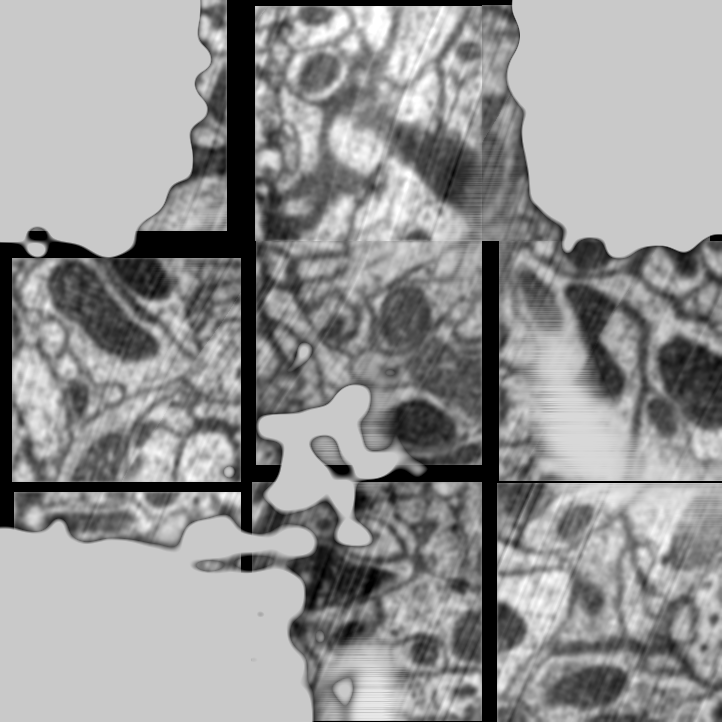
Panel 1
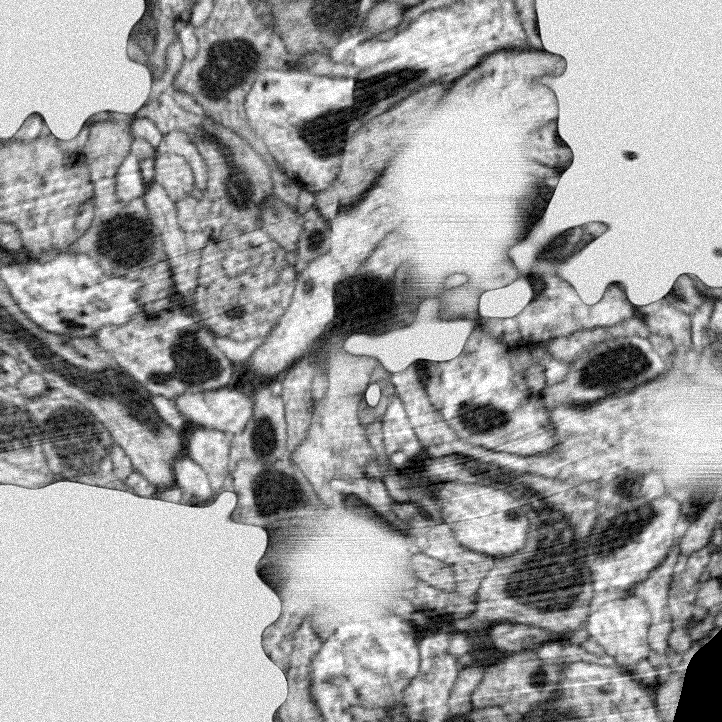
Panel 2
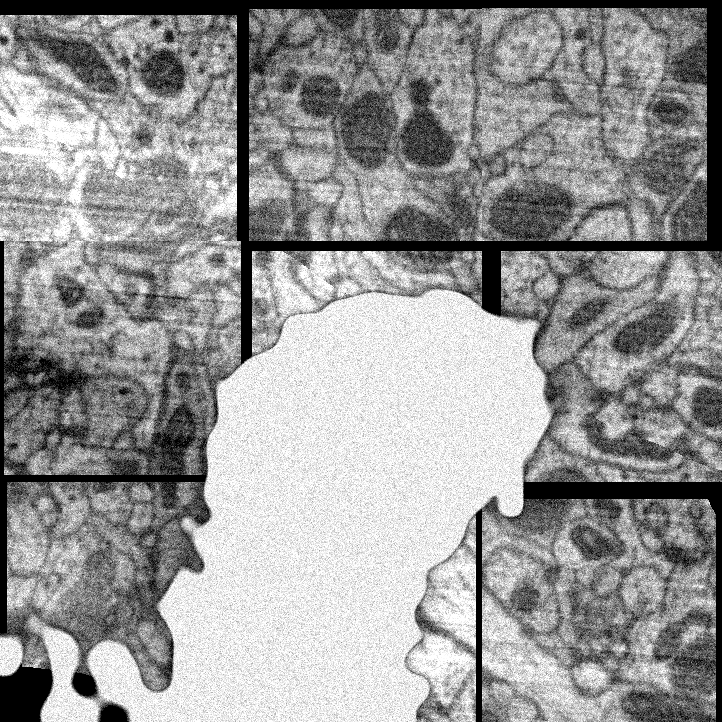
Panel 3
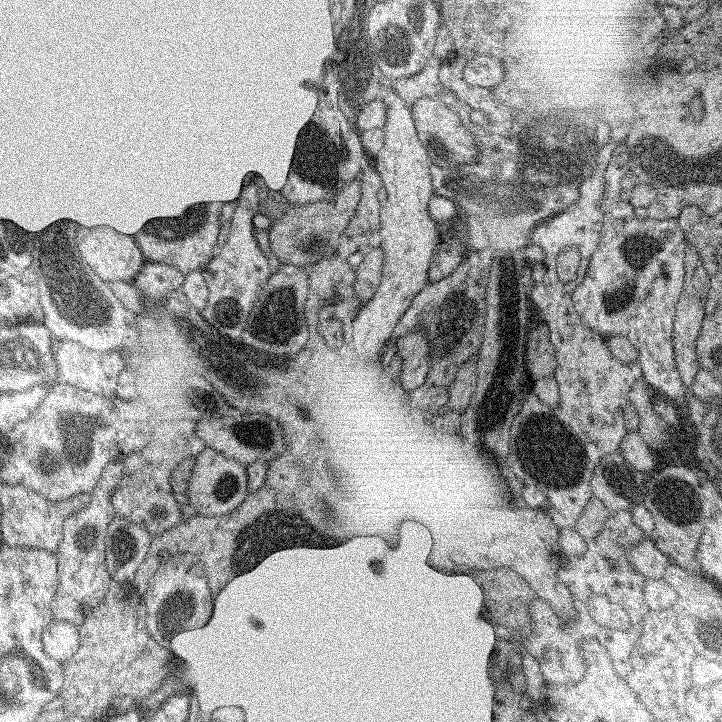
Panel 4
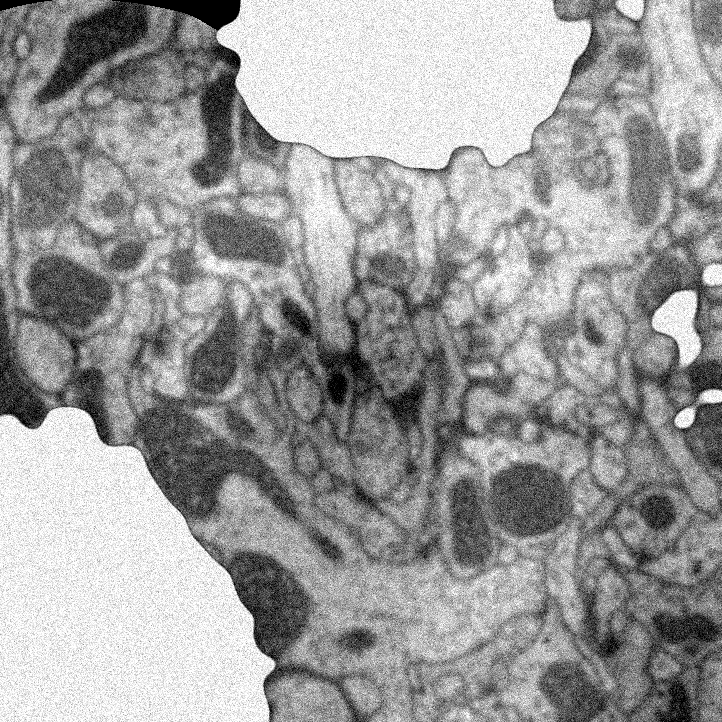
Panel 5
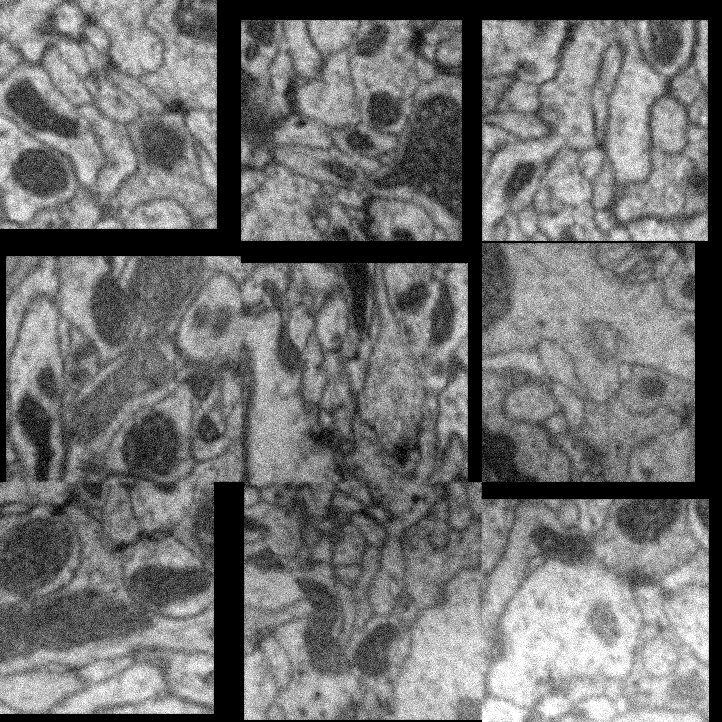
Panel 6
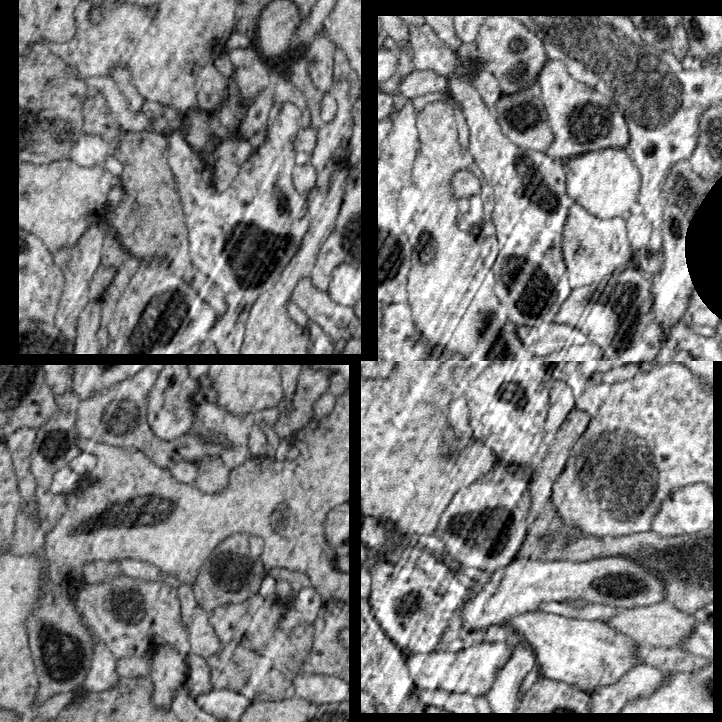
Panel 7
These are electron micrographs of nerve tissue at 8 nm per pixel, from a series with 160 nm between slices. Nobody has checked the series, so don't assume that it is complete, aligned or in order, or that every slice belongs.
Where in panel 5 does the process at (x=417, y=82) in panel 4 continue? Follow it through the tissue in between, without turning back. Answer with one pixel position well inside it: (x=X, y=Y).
(x=427, y=191)

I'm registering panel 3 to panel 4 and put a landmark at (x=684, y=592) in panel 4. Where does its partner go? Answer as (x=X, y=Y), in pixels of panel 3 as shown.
(x=41, y=586)

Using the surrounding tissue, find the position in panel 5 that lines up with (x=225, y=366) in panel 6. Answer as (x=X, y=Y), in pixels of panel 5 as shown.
(x=128, y=236)

